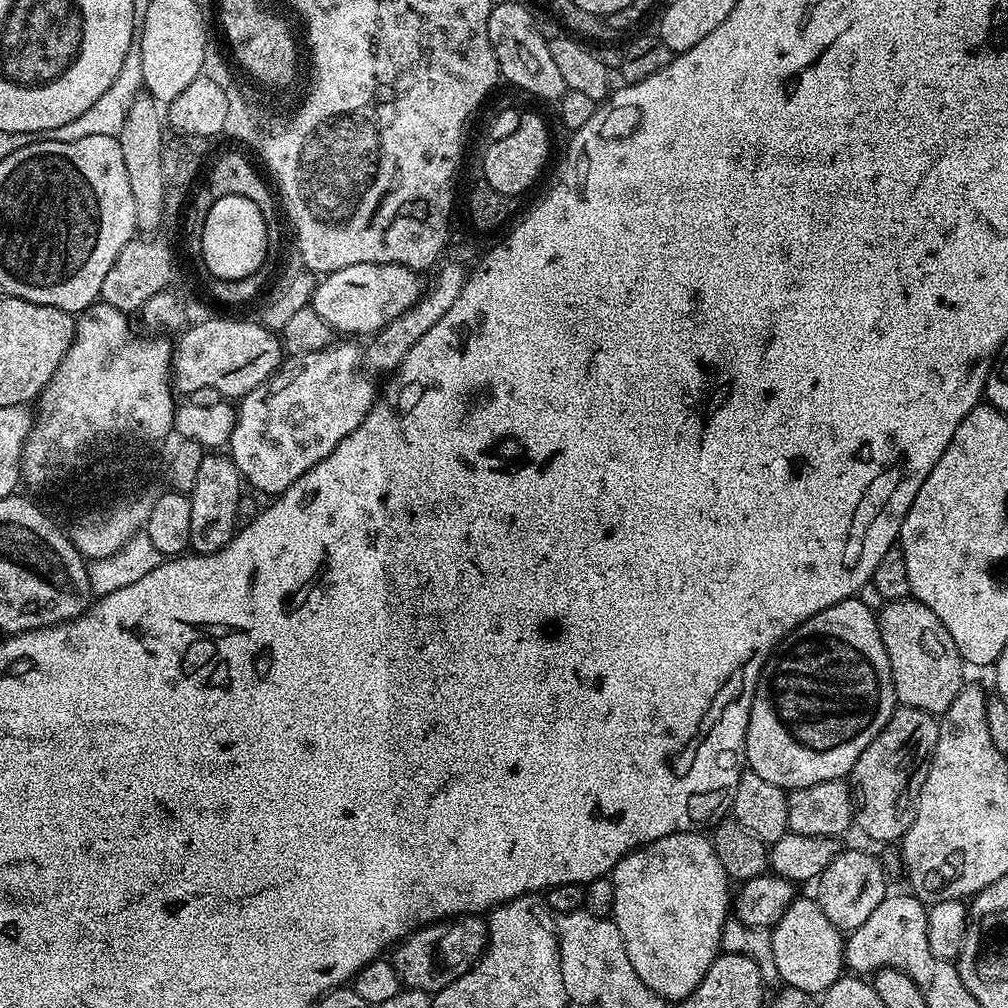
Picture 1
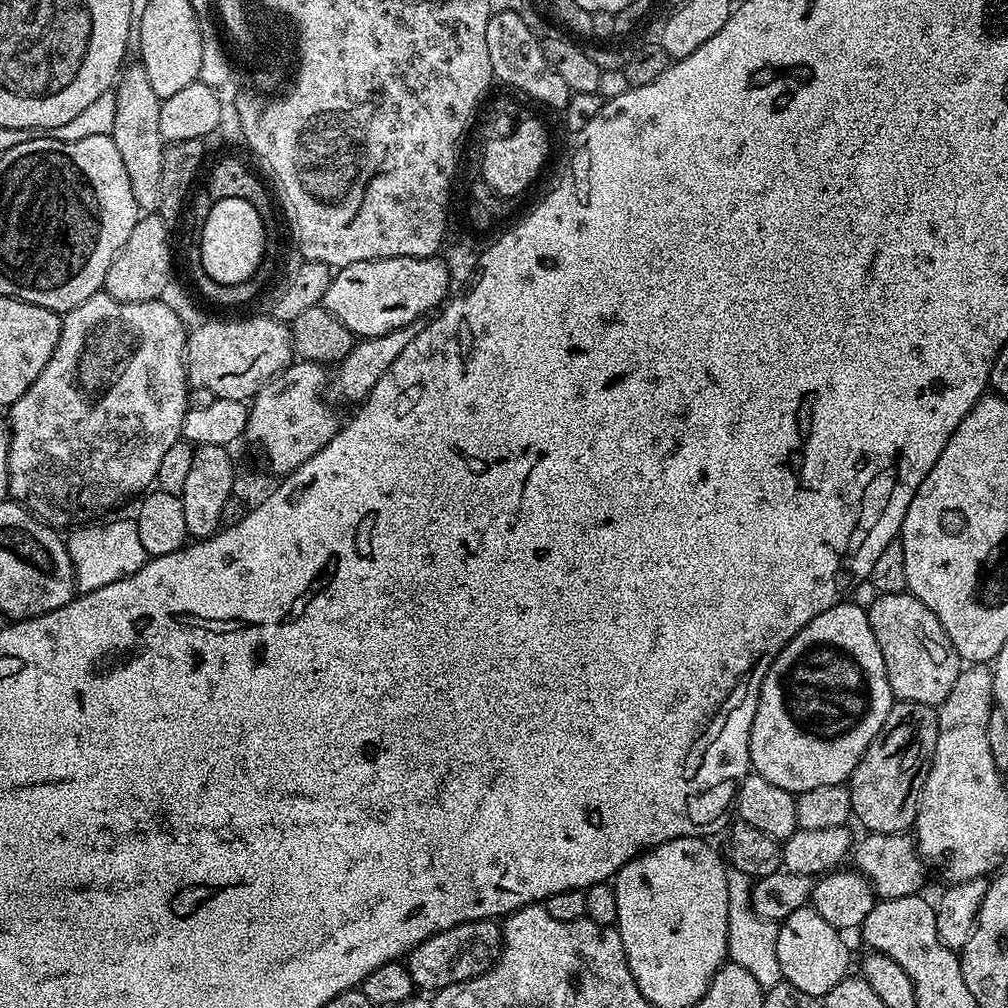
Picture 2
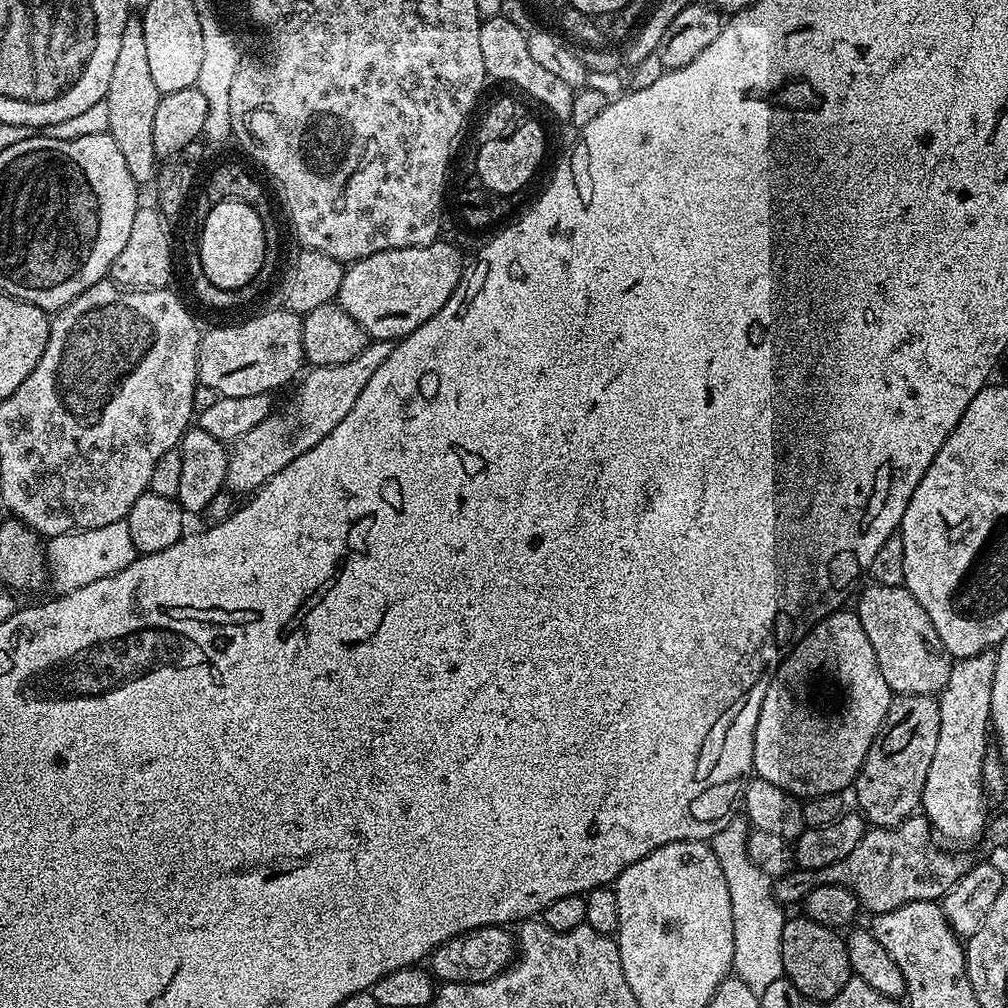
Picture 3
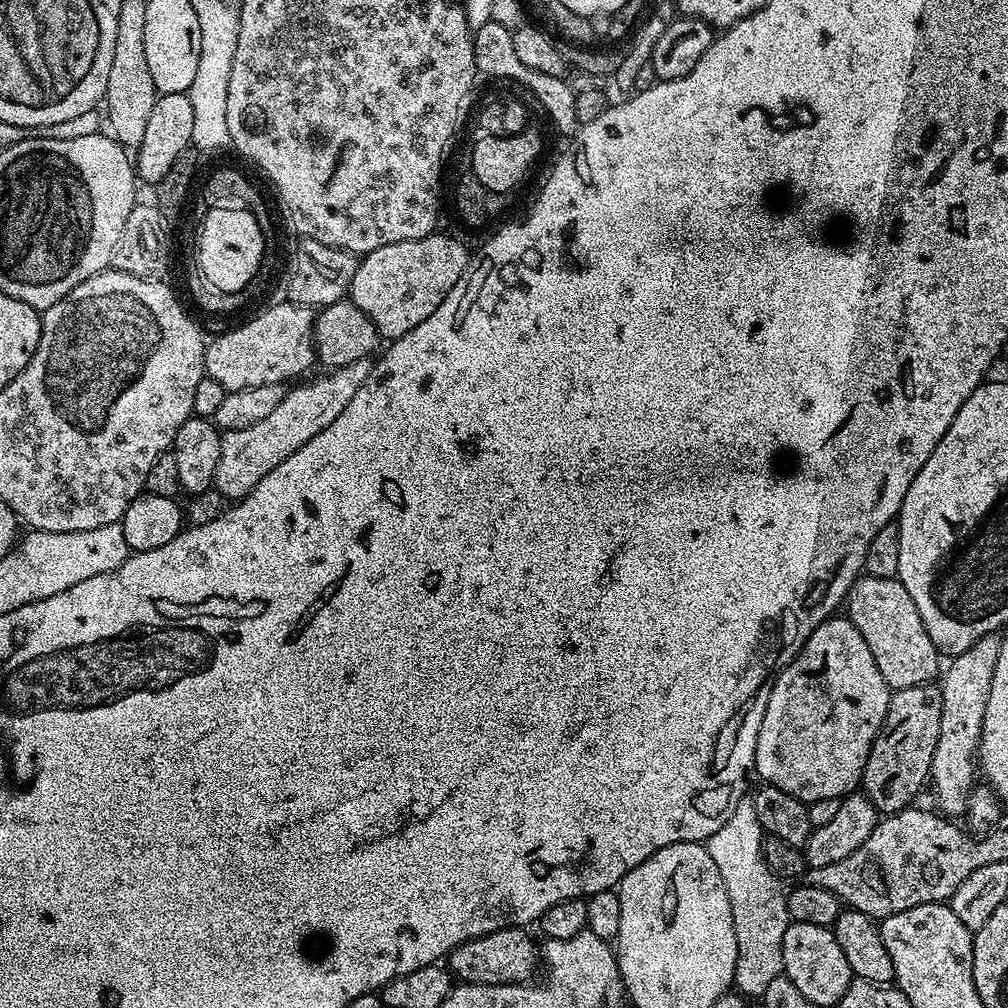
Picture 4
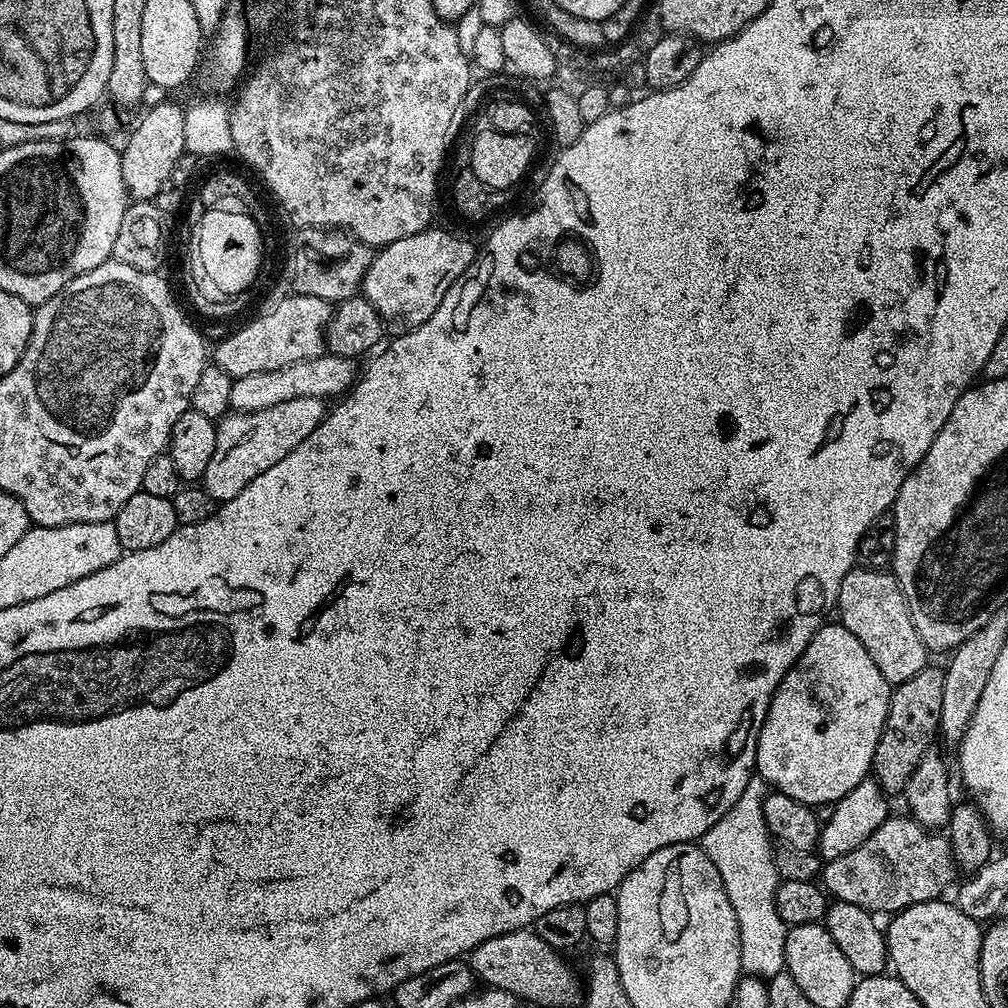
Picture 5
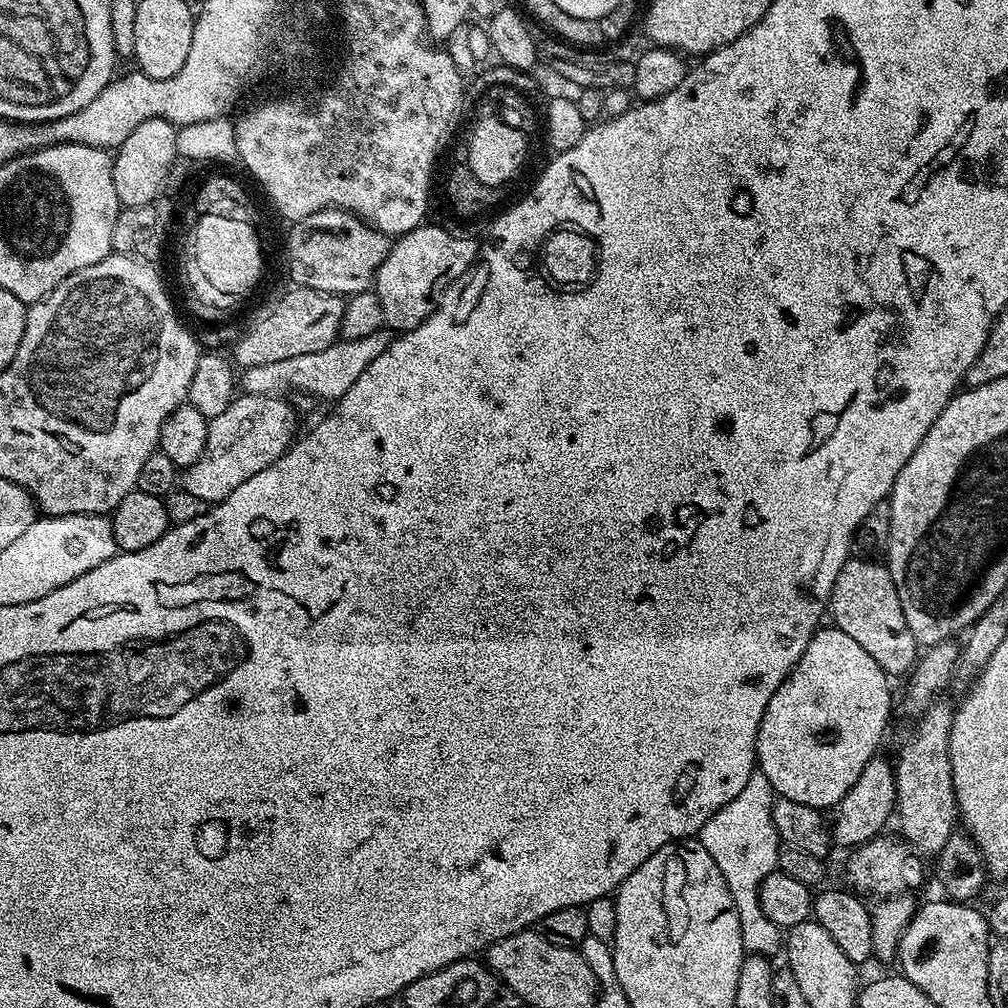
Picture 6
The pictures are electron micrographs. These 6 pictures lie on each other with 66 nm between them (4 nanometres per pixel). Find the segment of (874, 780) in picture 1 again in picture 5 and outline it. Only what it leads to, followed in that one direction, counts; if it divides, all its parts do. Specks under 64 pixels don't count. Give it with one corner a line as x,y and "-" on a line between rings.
929,666
918,670
914,678
906,678
906,682
892,688
888,717
874,750
871,770
871,775
880,783
884,793
903,793
904,787
910,782
910,774
914,774
918,762
933,747
932,738
937,737
942,714
943,681
944,668

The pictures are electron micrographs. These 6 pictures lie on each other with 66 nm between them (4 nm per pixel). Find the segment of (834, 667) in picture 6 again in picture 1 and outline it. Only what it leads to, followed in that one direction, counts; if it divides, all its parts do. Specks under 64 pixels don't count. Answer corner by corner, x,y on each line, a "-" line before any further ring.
843,600
800,625
764,665
750,706
744,758
754,774
785,790
844,780
862,750
890,722
898,701
890,674
890,658
882,646
877,613
859,600

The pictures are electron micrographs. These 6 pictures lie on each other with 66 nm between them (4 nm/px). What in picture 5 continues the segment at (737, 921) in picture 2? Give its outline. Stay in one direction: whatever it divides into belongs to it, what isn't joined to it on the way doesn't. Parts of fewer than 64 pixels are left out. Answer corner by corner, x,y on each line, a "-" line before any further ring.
753,774
746,782
746,790
738,794
738,802
706,830
698,843
704,849
706,858
714,862
718,875
722,878
722,886
726,886
726,898
730,898
730,906
734,906
734,918
738,918
738,934
740,935
740,971
746,976
759,976
770,978
774,974
785,971
784,959
786,958
786,934
789,925
778,914
776,909
776,889
782,881
776,873
776,853
774,851
774,837
766,826
766,818
762,814
764,800
770,789
763,778

